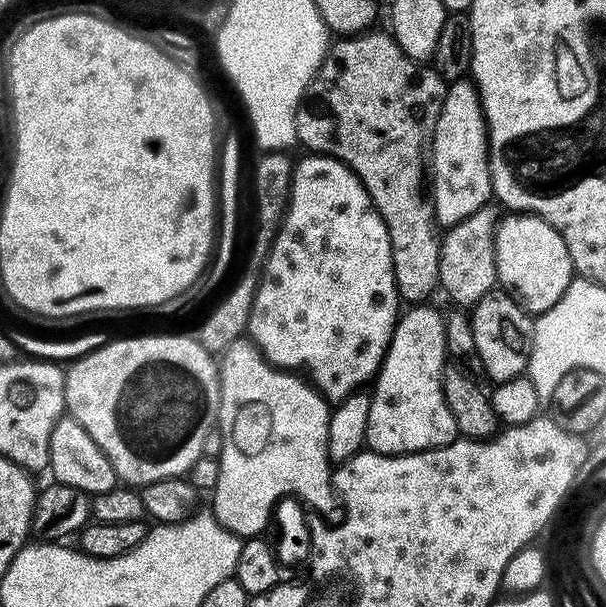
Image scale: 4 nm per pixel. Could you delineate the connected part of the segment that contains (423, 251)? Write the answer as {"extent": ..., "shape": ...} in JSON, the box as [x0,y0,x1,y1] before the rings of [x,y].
{"extent":[297,28,447,304],"shape":[[[370,28],[359,34],[338,37],[330,45],[329,50],[325,53],[325,59],[321,61],[321,66],[317,70],[317,75],[313,77],[301,105],[297,107],[297,142],[300,145],[305,145],[306,151],[337,158],[345,163],[353,171],[353,175],[364,184],[370,198],[373,200],[373,205],[381,213],[381,218],[389,229],[389,239],[393,245],[393,275],[397,281],[400,297],[404,301],[406,298],[406,303],[421,304],[428,299],[425,297],[433,289],[435,291],[438,289],[441,276],[441,238],[439,237],[437,219],[433,216],[433,200],[427,193],[427,167],[431,162],[433,133],[435,132],[435,124],[441,111],[441,105],[445,99],[447,83],[444,78],[437,75],[437,71],[433,69],[432,65],[422,64],[414,60],[414,58],[408,58],[399,48],[399,44],[394,40],[392,33],[385,31],[384,34],[383,31],[377,29]]]}

